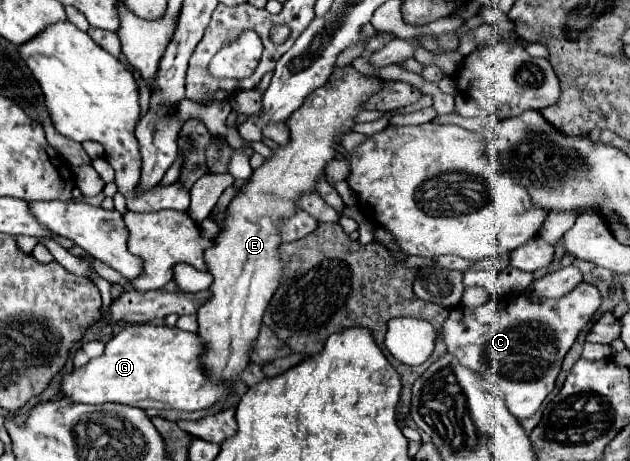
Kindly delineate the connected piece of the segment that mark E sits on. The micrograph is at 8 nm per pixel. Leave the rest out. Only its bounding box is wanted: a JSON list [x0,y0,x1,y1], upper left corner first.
[197,66,383,382]

